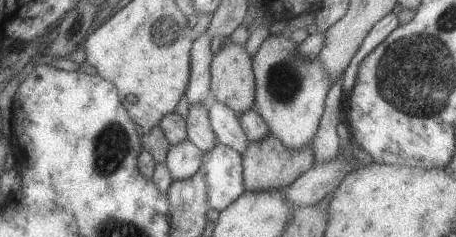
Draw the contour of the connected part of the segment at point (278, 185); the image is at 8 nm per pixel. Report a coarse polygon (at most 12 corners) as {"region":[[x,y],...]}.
{"region":[[271,134],[242,154],[246,191],[277,191],[313,168],[313,145]]}

